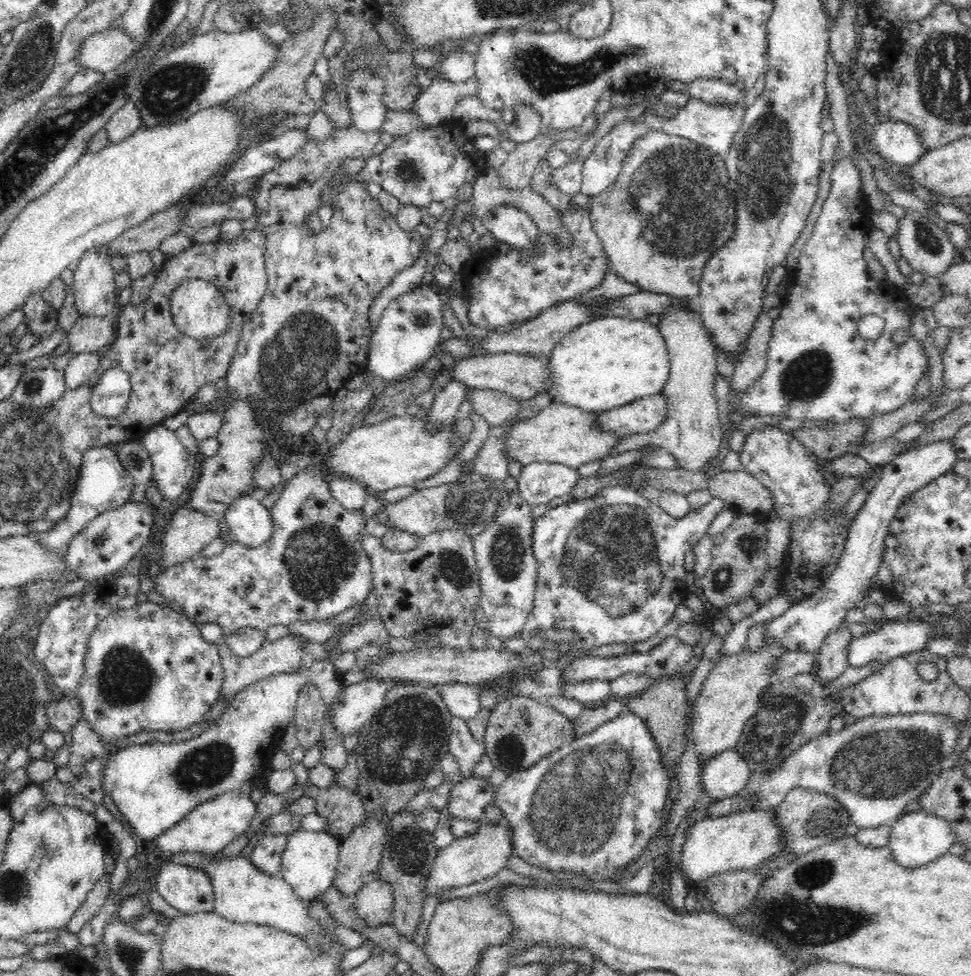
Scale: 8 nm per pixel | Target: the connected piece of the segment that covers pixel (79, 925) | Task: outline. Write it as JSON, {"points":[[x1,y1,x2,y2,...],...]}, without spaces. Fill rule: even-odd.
{"points":[[105,873,96,881,94,888,90,890,84,904,78,909,74,916,68,922,66,930,70,934,77,936,78,932,82,930,86,923,89,923,92,918,102,908,105,900,107,900,110,886,110,873]]}

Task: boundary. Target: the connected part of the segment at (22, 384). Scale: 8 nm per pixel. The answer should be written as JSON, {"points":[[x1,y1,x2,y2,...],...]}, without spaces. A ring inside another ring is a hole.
{"points":[[52,366,25,370,17,387,7,398,22,408,48,408,67,391,63,371]]}

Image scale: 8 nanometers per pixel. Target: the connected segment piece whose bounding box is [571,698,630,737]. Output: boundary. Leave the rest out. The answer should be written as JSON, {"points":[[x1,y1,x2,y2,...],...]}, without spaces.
{"points":[[610,698,601,704,586,706,580,712,578,718,571,719,573,722,573,732,575,736,581,737,596,730,598,726,616,718,618,715,626,715,630,710,628,709,629,698,618,700,617,698]]}

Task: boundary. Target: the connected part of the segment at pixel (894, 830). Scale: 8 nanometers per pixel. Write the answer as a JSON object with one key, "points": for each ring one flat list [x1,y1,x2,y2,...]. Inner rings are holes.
{"points":[[922,809,909,811,899,815,893,822,889,832,888,846,898,864,916,868,924,866,936,858,948,853,950,846,955,844,955,834,950,825,942,817,926,813]]}

